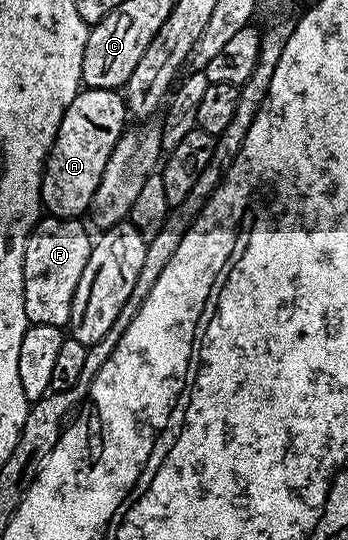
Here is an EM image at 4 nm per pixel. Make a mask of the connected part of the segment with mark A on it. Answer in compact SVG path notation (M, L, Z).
M83 88L68 104L64 116L60 120L60 128L46 155L46 164L42 168L42 204L47 215L55 218L81 219L90 209L96 188L100 184L100 176L104 176L104 164L108 164L108 156L112 156L112 148L120 140L123 130L127 129L128 111L125 97L118 90L91 90Z

